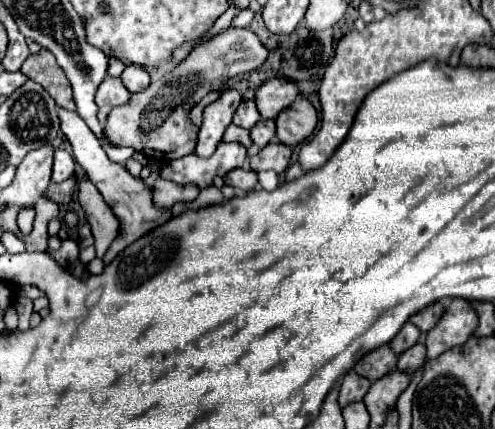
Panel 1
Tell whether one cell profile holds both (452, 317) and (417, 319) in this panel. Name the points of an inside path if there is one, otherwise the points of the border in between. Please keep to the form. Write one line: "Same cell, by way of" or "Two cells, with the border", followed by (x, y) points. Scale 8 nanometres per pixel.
Two cells, with the border (423, 336), (426, 335), (426, 333), (431, 328), (434, 328), (439, 323), (439, 320), (441, 319), (443, 312), (446, 310), (445, 304)

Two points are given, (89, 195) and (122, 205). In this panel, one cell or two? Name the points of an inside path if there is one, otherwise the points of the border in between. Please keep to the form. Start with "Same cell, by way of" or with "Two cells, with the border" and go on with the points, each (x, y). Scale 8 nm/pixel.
Two cells, with the border (88, 178), (97, 187), (97, 190), (105, 199), (105, 202), (113, 209), (120, 222), (119, 235), (113, 240), (105, 257), (102, 259)

